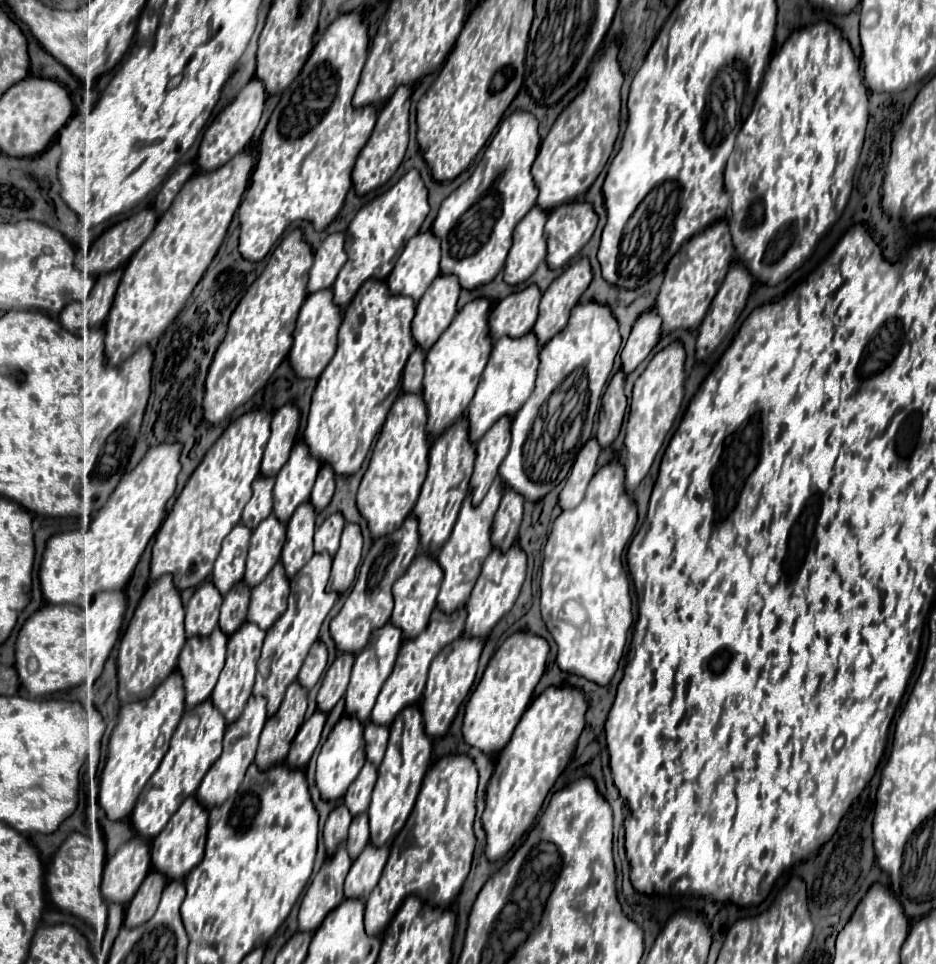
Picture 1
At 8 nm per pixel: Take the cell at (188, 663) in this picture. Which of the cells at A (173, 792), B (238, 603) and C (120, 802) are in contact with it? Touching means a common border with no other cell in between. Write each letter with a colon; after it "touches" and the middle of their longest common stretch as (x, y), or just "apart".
A: touches (197, 705)
B: touches (222, 631)
C: touches (183, 688)

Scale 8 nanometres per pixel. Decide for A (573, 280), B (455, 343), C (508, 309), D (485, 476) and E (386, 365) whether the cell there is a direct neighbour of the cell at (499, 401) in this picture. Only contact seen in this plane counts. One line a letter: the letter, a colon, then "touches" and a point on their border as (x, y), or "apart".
A: touches (536, 338)
B: touches (479, 379)
C: touches (513, 337)
D: touches (493, 425)
E: apart

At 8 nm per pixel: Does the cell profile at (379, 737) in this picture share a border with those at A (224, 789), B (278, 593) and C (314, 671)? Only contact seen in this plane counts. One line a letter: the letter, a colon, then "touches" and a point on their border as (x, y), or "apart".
A: apart
B: apart
C: apart

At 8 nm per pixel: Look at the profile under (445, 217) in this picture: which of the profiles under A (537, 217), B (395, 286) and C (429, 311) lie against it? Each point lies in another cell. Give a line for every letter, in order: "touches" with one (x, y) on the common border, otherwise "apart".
A: touches (511, 237)
B: touches (440, 249)
C: touches (455, 278)

